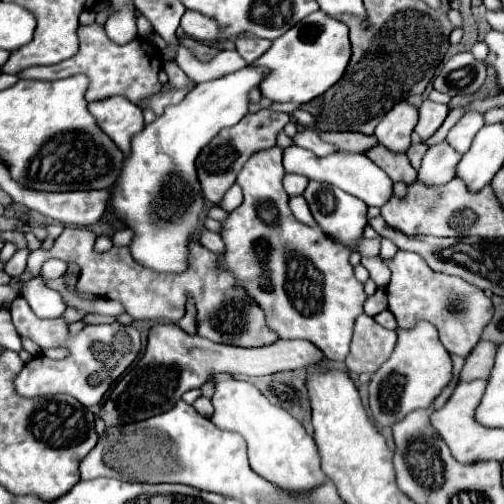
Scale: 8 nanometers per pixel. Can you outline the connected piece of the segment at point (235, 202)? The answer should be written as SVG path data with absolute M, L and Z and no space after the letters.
M237 183L227 191L224 199L220 203L220 207L227 213L231 213L234 209L239 207L243 201L242 189Z

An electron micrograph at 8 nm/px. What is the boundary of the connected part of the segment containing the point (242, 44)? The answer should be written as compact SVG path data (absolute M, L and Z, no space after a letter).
M240 37L236 39L236 51L244 57L246 63L256 61L268 47L272 41L268 39L256 39L256 37Z

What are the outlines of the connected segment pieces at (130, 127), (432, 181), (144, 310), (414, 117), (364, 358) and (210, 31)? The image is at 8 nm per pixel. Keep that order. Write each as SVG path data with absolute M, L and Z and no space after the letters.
M112 97L90 103L88 111L96 117L96 125L116 143L116 147L128 155L132 135L144 127L142 109L124 97Z
M438 143L428 147L422 165L416 173L416 181L428 187L438 187L448 183L454 177L454 167L460 161L460 155L448 145Z
M64 227L62 235L54 241L54 247L50 251L40 249L40 251L30 253L24 273L20 277L12 279L10 285L19 292L24 280L36 276L44 262L52 258L60 259L64 263L76 263L80 267L80 277L78 277L78 289L80 291L88 291L88 293L94 293L96 297L120 301L124 305L126 313L132 315L134 319L152 319L152 321L164 319L170 323L178 323L178 319L182 319L182 315L184 315L184 305L186 305L188 297L192 297L196 311L198 311L196 323L198 323L198 335L200 337L206 337L214 343L238 345L238 347L264 347L264 345L272 345L278 341L278 335L274 331L270 331L266 325L264 311L252 299L248 301L244 287L240 287L236 277L220 263L220 257L222 257L220 253L212 253L206 247L198 245L198 241L190 241L190 265L188 265L188 269L180 275L168 275L168 273L152 273L150 269L136 265L132 261L132 255L128 253L128 247L112 247L106 253L94 253L94 249L92 249L94 239L96 239L96 235L86 227Z
M408 103L394 105L378 123L374 135L380 145L394 153L406 153L410 147L410 133L418 121L418 111Z
M360 315L354 325L354 337L346 367L352 373L374 373L392 353L396 345L396 331L384 329L372 317Z
M186 11L182 15L180 27L186 31L186 35L198 39L198 41L214 41L216 37L216 21L196 13L196 11Z

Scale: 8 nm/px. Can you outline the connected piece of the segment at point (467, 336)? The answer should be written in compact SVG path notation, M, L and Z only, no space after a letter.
M398 251L392 261L386 261L386 265L392 271L392 279L386 287L388 309L394 313L398 325L409 329L418 319L426 319L438 329L440 341L450 355L466 357L478 343L482 329L494 313L492 301L484 295L484 291L464 283L460 277L448 277L432 271L416 253Z

